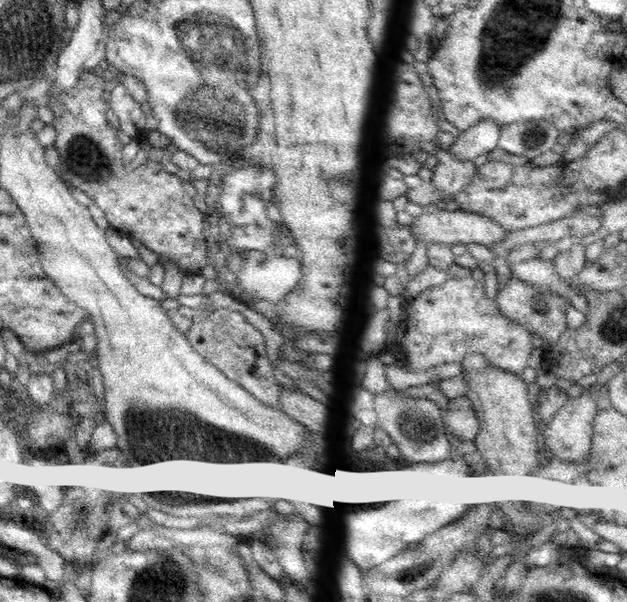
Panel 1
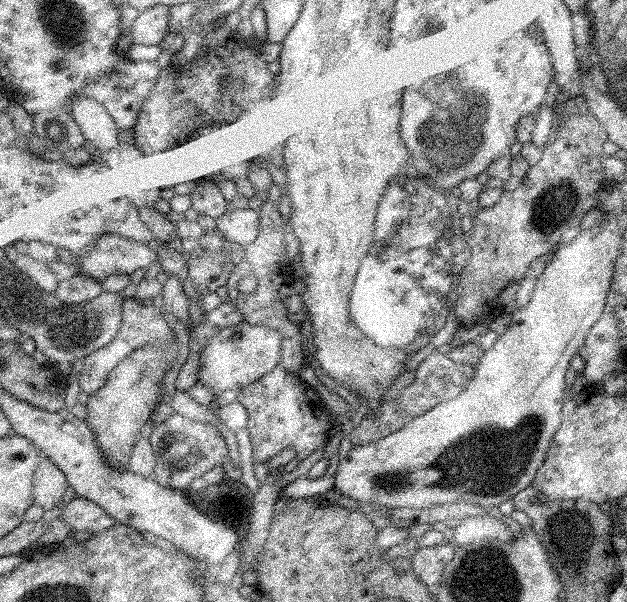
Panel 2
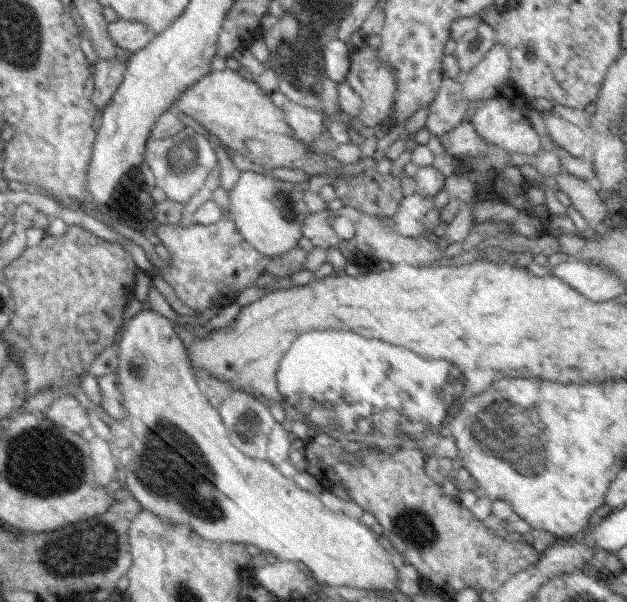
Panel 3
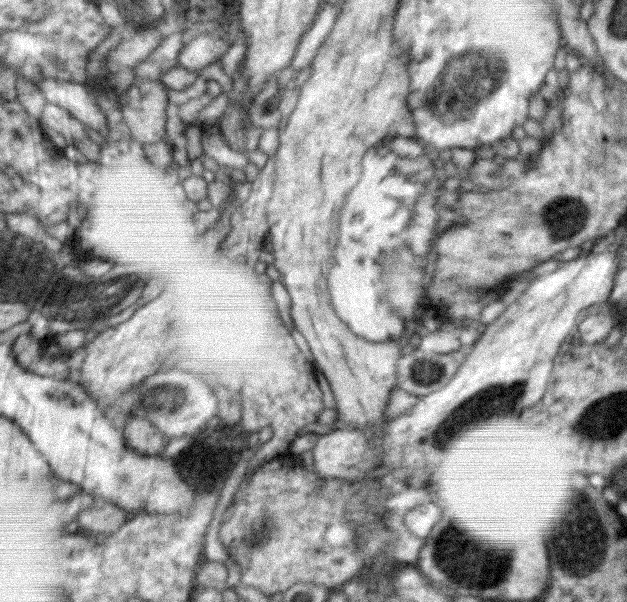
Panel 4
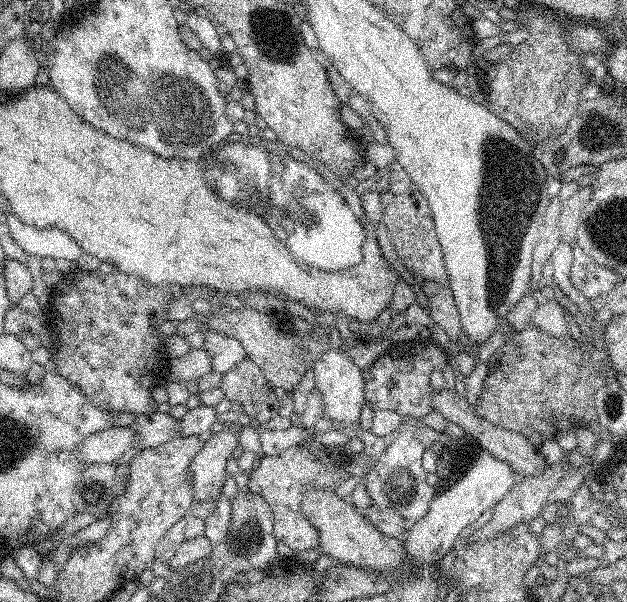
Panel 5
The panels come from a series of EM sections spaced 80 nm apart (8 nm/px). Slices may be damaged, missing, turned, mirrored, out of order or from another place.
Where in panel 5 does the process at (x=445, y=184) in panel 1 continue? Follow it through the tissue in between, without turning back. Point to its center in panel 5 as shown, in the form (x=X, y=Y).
(x=155, y=429)

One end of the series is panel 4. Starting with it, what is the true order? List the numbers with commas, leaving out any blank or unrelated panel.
4, 3, 2, 5, 1

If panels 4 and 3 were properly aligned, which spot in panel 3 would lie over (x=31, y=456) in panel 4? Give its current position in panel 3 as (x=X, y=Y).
(x=154, y=28)

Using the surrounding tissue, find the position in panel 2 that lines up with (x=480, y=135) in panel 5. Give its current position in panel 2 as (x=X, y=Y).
(x=533, y=417)

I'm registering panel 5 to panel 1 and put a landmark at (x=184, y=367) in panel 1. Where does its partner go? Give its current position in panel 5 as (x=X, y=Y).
(x=444, y=198)

